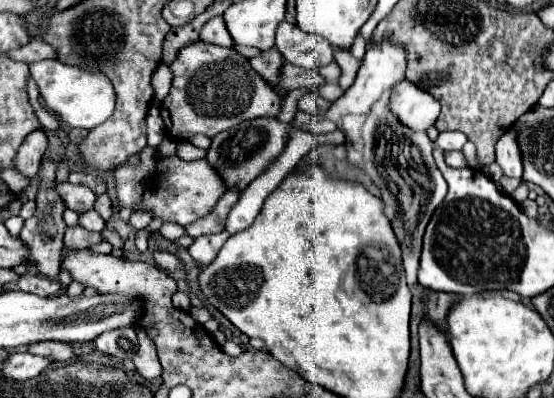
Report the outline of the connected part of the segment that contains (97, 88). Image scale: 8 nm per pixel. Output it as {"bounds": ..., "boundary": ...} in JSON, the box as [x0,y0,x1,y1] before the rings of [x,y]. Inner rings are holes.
{"bounds":[29,59,115,129],"boundary":[[[57,59],[31,63],[29,71],[37,83],[39,97],[43,99],[47,111],[59,115],[63,123],[71,127],[79,127],[79,129],[93,129],[113,115],[115,91],[113,91],[113,85],[107,81],[107,77],[79,69],[79,67],[63,65]]]}

